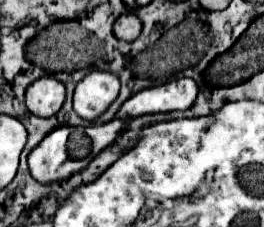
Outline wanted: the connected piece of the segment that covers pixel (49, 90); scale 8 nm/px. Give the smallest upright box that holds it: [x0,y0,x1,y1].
[26,77,64,117]

